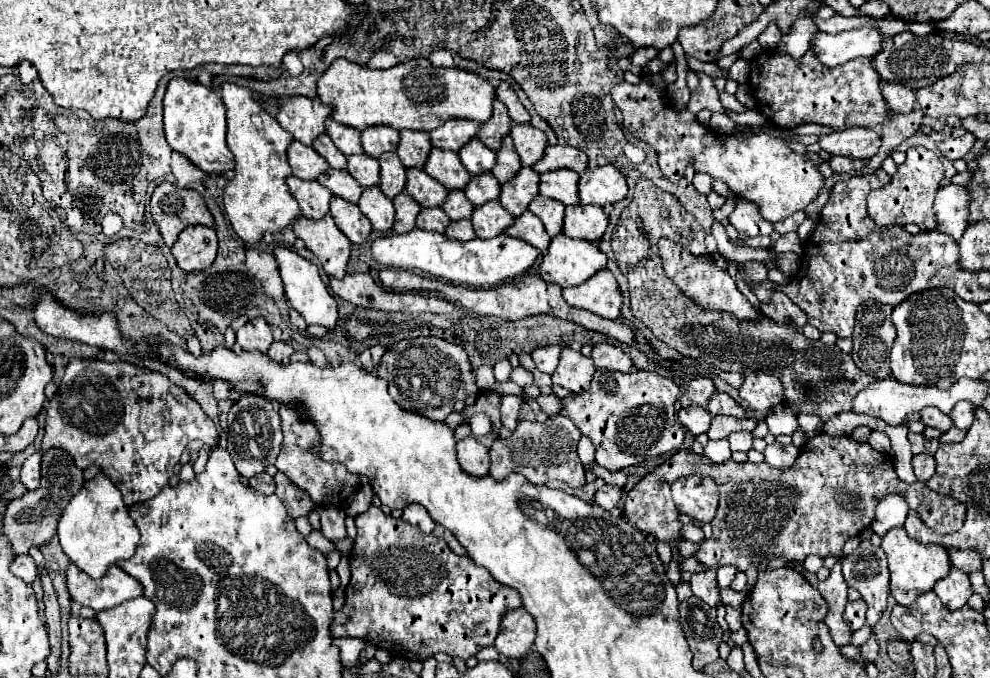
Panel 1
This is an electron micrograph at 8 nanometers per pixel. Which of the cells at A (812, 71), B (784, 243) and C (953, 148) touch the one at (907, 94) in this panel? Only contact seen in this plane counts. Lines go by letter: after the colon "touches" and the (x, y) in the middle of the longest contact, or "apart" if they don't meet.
A: touches (883, 98)
B: apart
C: apart

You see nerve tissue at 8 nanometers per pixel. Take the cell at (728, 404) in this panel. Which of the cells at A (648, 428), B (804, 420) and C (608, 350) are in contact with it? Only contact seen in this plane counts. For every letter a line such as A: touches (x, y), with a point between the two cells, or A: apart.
A: apart
B: apart
C: apart

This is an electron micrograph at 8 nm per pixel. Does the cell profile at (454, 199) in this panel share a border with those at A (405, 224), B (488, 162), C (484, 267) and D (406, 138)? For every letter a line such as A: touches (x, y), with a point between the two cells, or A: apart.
A: apart
B: apart
C: apart
D: apart

